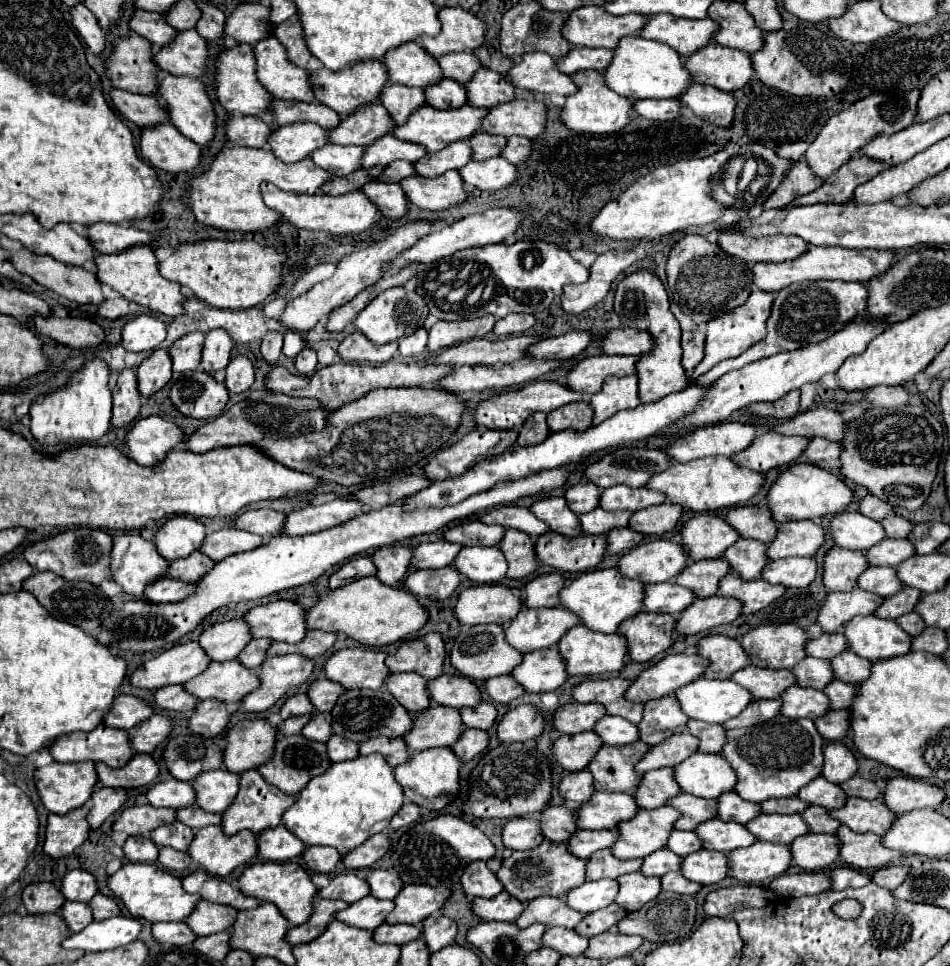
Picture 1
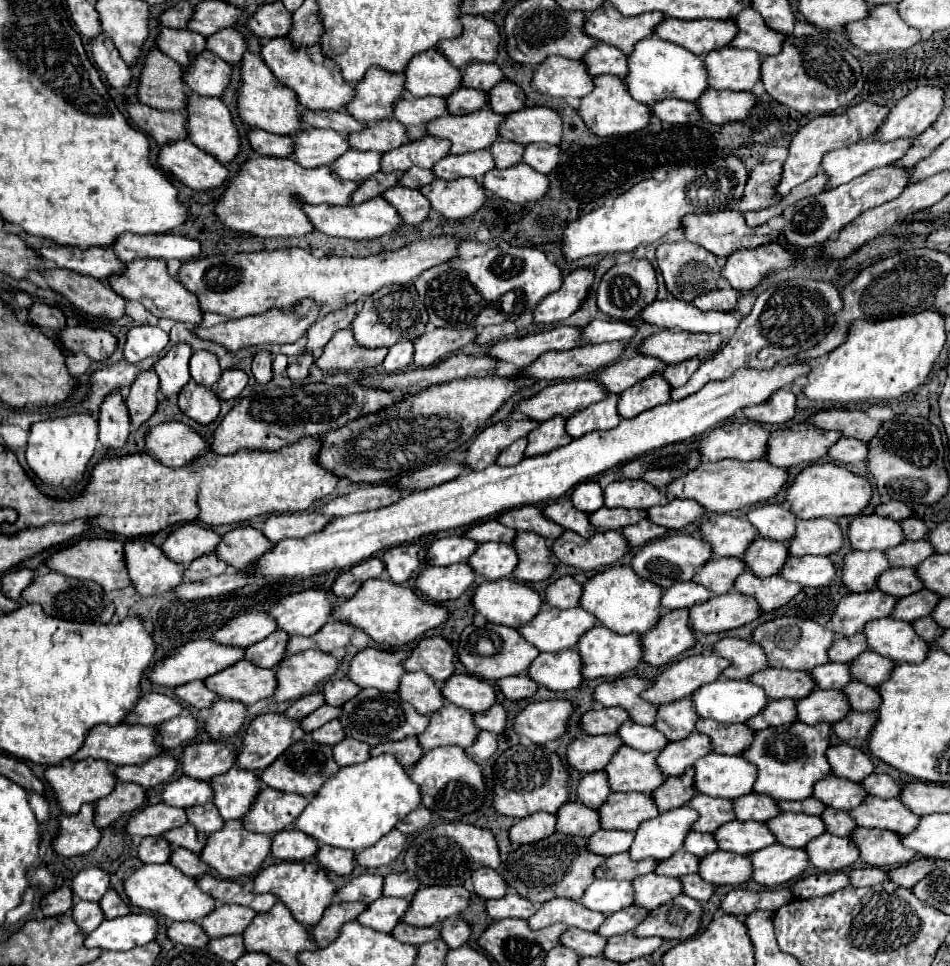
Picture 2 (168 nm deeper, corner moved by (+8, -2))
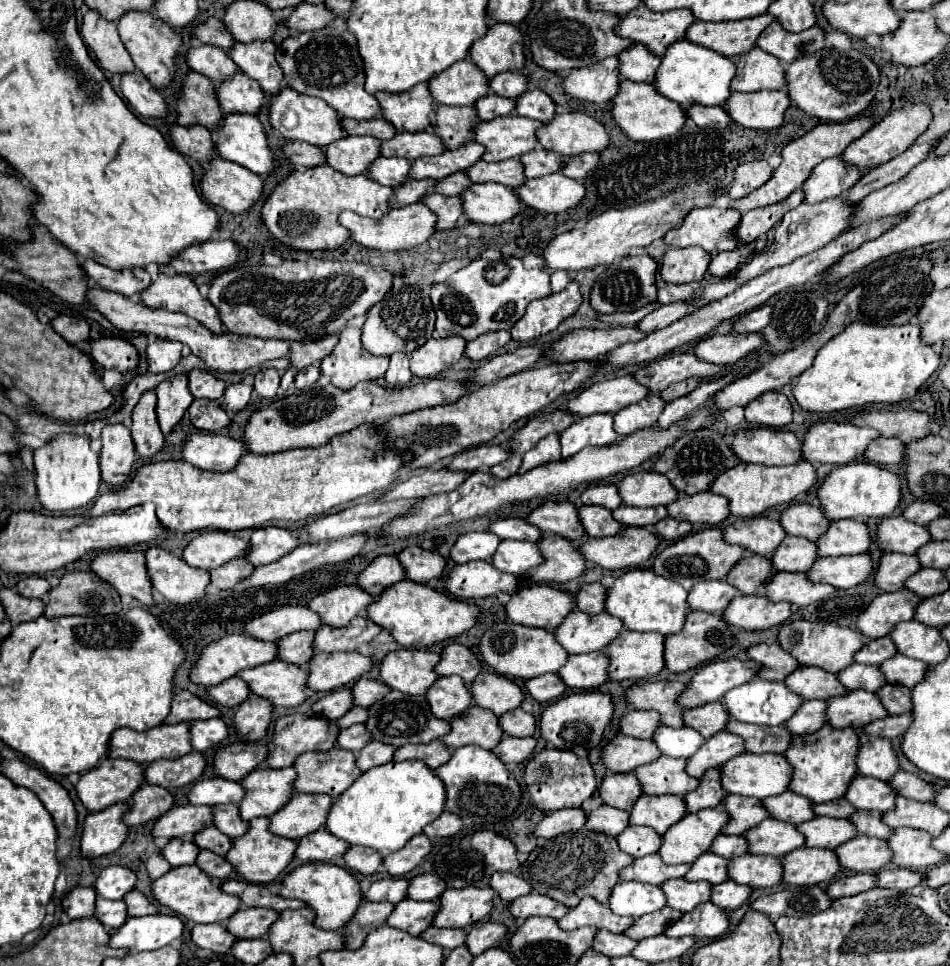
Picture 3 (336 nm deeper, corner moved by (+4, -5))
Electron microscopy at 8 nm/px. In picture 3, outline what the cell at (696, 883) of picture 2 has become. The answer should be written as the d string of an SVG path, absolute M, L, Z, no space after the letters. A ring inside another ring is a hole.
M727 880L723 884L713 886L713 894L711 894L711 902L715 902L717 906L725 908L725 910L737 910L743 904L749 902L753 894L751 886L741 886L733 880Z

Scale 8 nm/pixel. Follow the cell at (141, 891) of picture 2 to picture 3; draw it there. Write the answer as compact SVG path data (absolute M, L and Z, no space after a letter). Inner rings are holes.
M191 864L191 866L179 866L173 868L171 872L167 872L165 876L157 878L153 882L153 894L155 898L171 908L175 914L191 920L191 922L201 922L201 924L209 924L209 922L219 922L219 920L229 920L241 906L241 900L233 894L225 894L221 890L221 882L215 878L209 878L199 866Z

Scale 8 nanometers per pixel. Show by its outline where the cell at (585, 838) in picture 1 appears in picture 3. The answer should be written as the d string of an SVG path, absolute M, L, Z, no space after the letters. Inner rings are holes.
M629 826L623 836L617 836L619 848L631 854L633 858L643 858L647 854L655 854L661 848L661 834L657 834L649 826Z

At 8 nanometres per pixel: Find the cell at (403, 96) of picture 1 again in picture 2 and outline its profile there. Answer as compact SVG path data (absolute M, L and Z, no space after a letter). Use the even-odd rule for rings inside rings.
M401 97L393 105L393 117L405 125L407 137L413 137L413 139L425 137L423 125L445 113L447 113L445 99L441 99L441 97L421 97L421 99Z

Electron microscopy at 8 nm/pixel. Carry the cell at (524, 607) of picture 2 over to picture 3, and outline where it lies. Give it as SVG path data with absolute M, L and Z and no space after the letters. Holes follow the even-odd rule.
M549 584L521 586L507 602L507 616L515 624L545 628L553 632L565 616L575 608L575 600L569 592L557 590Z

